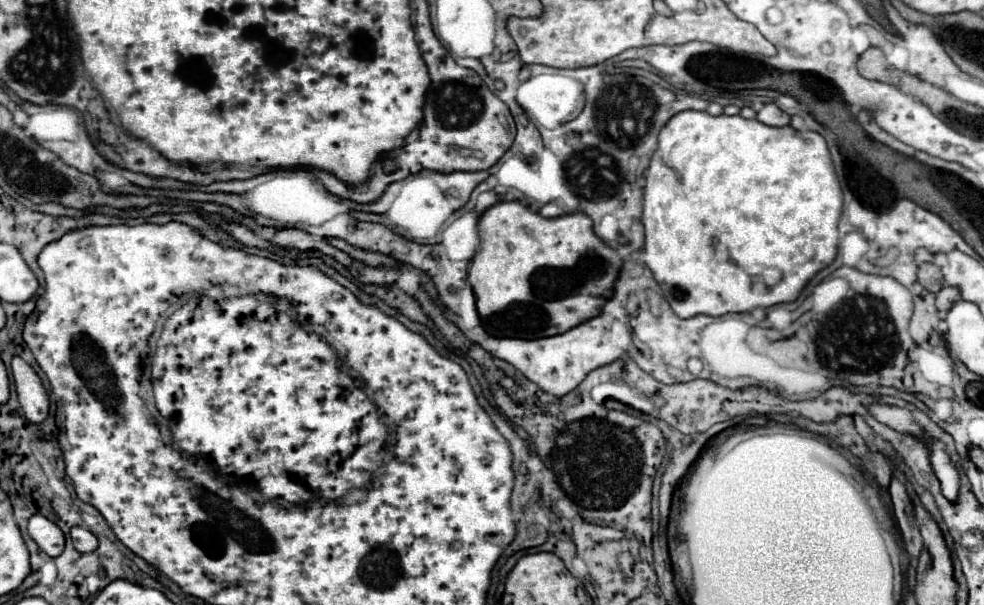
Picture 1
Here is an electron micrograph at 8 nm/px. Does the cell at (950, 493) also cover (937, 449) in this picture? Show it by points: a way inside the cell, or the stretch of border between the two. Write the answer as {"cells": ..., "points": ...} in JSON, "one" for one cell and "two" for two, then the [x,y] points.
{"cells":"one","points":[[944,471]]}

